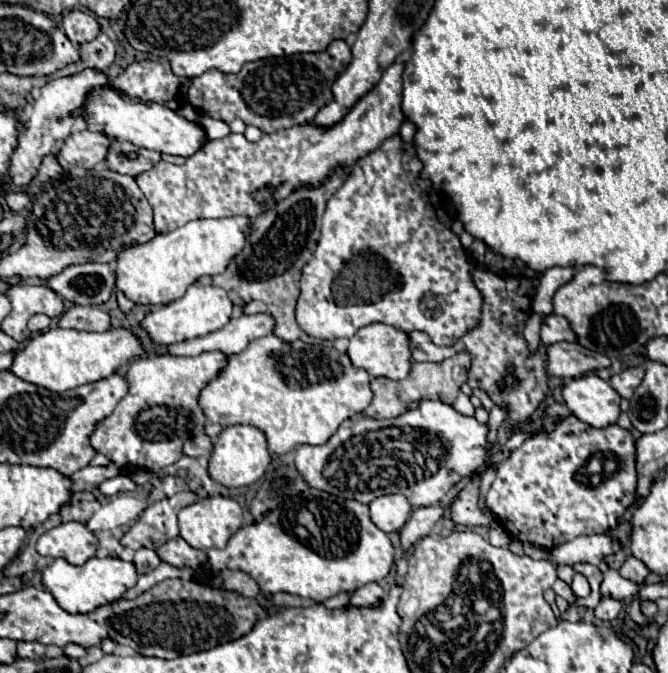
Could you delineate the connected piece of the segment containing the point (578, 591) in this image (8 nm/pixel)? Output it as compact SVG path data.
M575 573L575 577L573 577L573 583L571 583L571 589L573 589L573 593L575 593L577 597L587 597L587 595L591 593L591 589L589 589L589 583L587 583L585 575L581 575L581 573Z

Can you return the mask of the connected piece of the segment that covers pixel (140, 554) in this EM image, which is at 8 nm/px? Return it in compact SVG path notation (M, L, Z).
M137 549L133 563L137 567L137 573L145 575L145 573L151 573L161 561L159 561L159 555L153 549Z

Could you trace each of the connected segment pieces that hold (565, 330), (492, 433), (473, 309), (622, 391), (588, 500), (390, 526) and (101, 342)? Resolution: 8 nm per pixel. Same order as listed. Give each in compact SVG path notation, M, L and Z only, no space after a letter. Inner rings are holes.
M545 315L543 323L541 323L541 343L551 345L551 343L559 343L559 341L577 341L573 329L569 327L567 319L559 317L559 315Z
M493 405L493 409L489 411L489 433L488 441L494 444L497 440L497 432L501 429L501 425L505 423L505 419L509 417L509 409L503 405Z
M393 135L387 141L383 141L383 145L379 149L371 151L365 159L359 159L355 163L355 167L349 171L349 175L343 181L343 185L339 187L339 191L329 199L327 209L323 213L323 227L321 227L321 237L319 237L317 249L315 249L311 261L303 267L303 275L301 275L301 295L297 301L297 323L307 335L319 337L319 339L337 339L337 337L349 339L361 327L365 327L369 323L385 323L385 325L391 325L391 327L401 329L405 333L415 331L415 329L425 331L435 345L449 347L449 345L455 345L459 337L463 337L471 327L475 327L479 323L483 297L471 279L473 263L469 261L467 251L461 247L459 239L451 231L451 219L447 217L447 211L445 211L447 209L447 197L441 191L437 191L431 185L431 181L419 177L421 167L423 167L423 163L419 161L415 147L409 143L403 143L399 135Z
M629 367L629 369L613 375L613 377L609 379L609 383L611 383L611 387L613 387L621 397L631 399L633 391L635 391L635 387L641 383L641 379L643 379L643 367Z
M569 415L553 433L535 435L511 451L511 457L499 465L497 477L487 491L487 505L511 537L551 551L579 535L607 531L609 515L617 513L617 517L621 517L633 505L635 485L637 471L633 435L619 425L597 429L579 421L575 415Z
M383 495L371 505L371 521L385 533L399 531L411 515L411 505L403 495Z
M55 327L27 339L23 349L15 351L11 373L27 383L45 387L55 393L63 393L67 389L75 389L79 385L109 377L113 371L127 367L129 361L133 361L133 357L137 355L145 355L145 349L141 341L123 327L103 333Z

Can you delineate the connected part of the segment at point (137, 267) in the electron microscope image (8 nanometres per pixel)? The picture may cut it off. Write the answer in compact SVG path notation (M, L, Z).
M197 219L171 233L159 233L147 243L131 245L117 257L115 287L139 305L165 305L179 299L201 275L217 275L235 257L249 231L249 219Z

